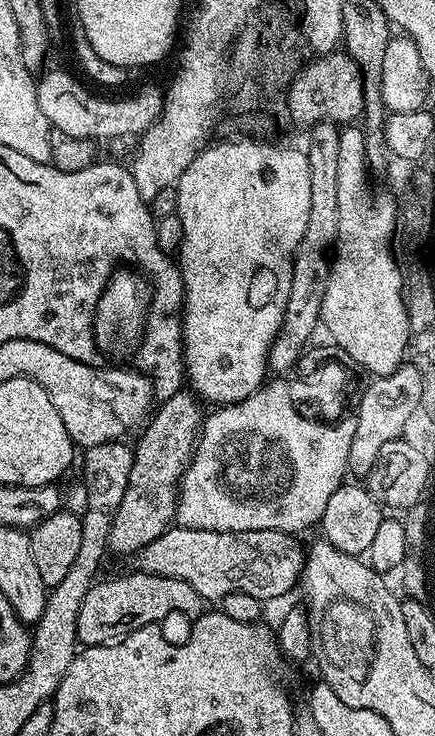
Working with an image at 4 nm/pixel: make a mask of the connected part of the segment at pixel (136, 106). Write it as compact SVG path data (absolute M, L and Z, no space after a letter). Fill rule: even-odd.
M47 72L36 80L38 106L42 106L42 114L46 114L49 125L67 136L93 142L116 140L119 136L136 138L159 120L164 109L161 89L144 88L137 96L128 96L125 100L107 100L104 96L87 92L68 72Z

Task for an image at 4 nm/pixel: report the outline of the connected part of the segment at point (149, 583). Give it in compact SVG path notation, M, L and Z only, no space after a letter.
M132 570L129 576L102 580L93 583L86 598L82 598L82 610L78 610L76 638L84 646L111 644L142 626L159 625L160 620L166 619L171 612L181 612L187 618L195 618L203 616L206 611L206 602L198 590L178 578Z

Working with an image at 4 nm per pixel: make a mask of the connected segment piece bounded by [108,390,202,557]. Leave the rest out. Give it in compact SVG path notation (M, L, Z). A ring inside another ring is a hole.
M181 390L159 407L147 417L139 433L140 441L135 441L130 482L126 486L126 494L122 494L122 503L112 516L108 548L120 556L131 557L154 542L154 538L158 538L166 529L173 527L178 485L192 462L196 438L202 431L202 404L191 391Z

